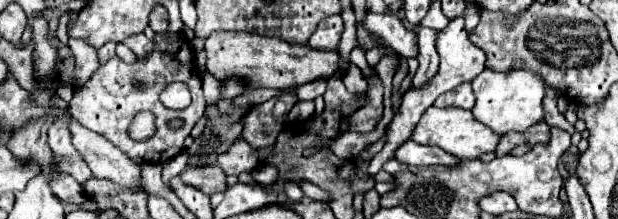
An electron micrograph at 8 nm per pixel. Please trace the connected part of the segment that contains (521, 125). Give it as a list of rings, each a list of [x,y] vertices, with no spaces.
[[[484,70],[472,80],[472,88],[476,94],[476,106],[472,110],[474,118],[490,126],[498,134],[506,134],[510,130],[526,132],[532,124],[544,120],[544,94],[546,82],[528,70],[508,70],[508,72],[494,72]]]

